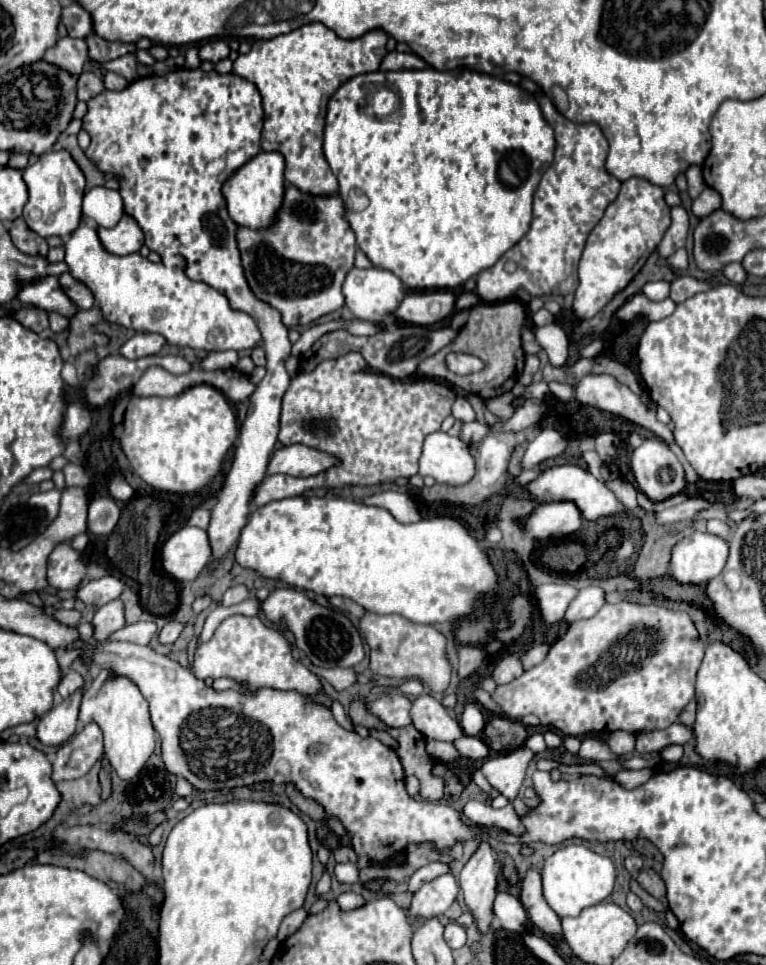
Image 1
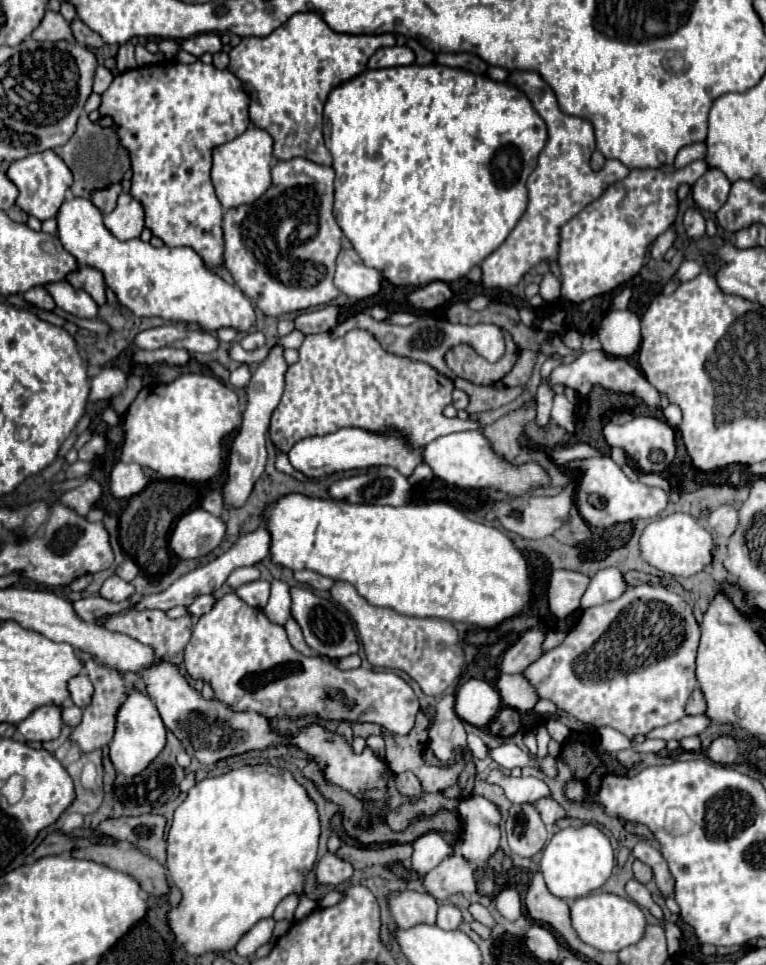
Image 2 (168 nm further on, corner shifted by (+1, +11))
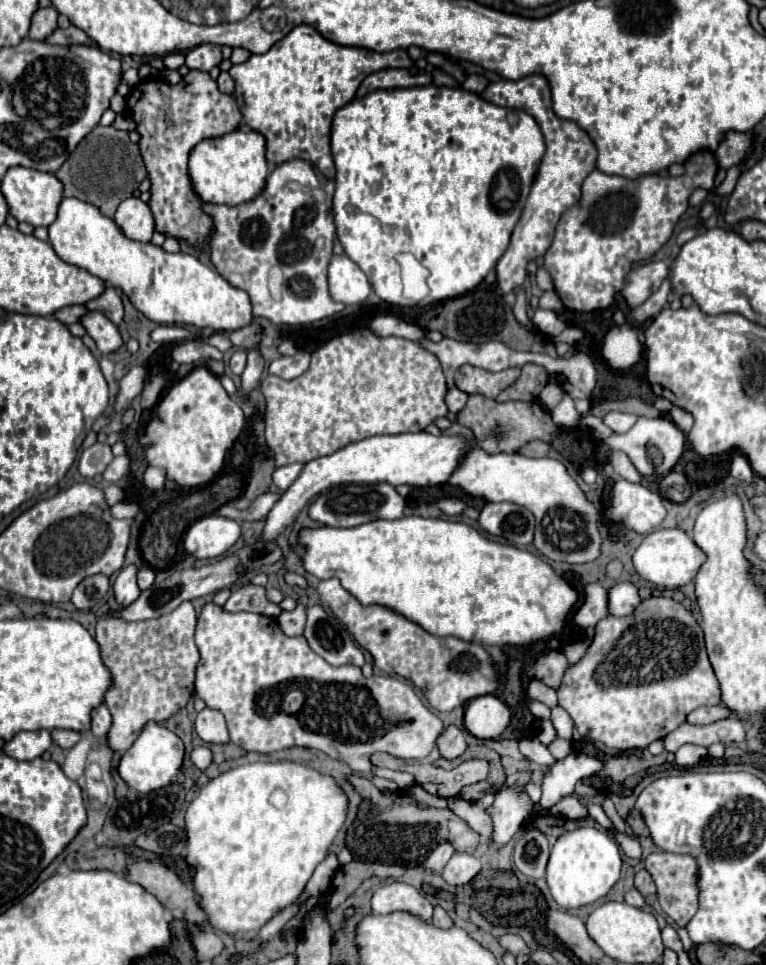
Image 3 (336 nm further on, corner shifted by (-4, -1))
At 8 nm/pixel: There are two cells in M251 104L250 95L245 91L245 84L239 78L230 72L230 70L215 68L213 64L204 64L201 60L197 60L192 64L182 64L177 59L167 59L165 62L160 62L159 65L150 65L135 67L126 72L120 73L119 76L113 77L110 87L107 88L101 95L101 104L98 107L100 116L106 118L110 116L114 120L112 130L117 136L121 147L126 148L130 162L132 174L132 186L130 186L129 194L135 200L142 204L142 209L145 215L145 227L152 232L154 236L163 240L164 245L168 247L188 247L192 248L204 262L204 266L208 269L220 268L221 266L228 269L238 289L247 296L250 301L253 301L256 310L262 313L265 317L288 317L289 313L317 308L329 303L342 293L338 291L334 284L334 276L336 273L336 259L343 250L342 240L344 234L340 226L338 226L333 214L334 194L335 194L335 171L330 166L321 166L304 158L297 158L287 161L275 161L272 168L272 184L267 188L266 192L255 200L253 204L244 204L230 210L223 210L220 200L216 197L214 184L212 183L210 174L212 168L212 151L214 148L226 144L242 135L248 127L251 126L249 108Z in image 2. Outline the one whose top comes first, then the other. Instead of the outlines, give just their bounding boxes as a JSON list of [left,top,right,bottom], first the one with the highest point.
[[98,58,251,269],[223,158,344,317]]

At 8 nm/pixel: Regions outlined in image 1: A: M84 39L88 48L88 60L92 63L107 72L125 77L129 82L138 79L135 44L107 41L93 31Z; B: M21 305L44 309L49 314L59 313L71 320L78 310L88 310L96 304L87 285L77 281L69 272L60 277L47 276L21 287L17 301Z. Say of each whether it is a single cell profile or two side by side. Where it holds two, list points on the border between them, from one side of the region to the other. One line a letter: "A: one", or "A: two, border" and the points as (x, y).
A: two, border (133, 53), (126, 52), (97, 65)
B: two, border (58, 277), (60, 287), (78, 309)

